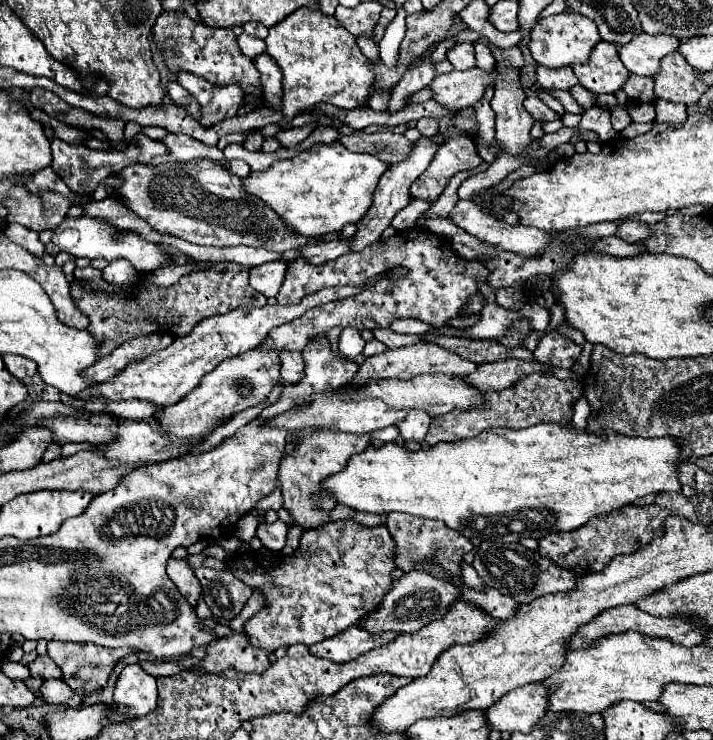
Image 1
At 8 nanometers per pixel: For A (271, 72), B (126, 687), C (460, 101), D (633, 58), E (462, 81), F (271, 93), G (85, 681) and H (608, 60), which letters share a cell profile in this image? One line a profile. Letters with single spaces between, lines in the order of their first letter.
A F
B
C E
D
G
H

